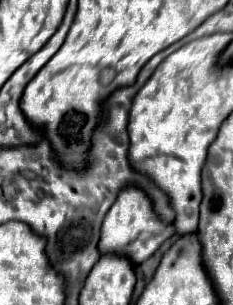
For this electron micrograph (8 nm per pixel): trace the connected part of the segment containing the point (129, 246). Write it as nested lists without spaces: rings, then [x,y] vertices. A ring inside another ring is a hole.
[[[126,186],[114,206],[108,210],[104,224],[102,224],[102,238],[100,238],[100,252],[116,252],[116,254],[126,254],[134,264],[144,262],[148,256],[152,256],[162,242],[166,242],[168,238],[172,238],[176,234],[174,224],[166,224],[164,220],[160,220],[160,216],[154,212],[154,204],[150,200],[150,196],[140,190],[138,186]]]

